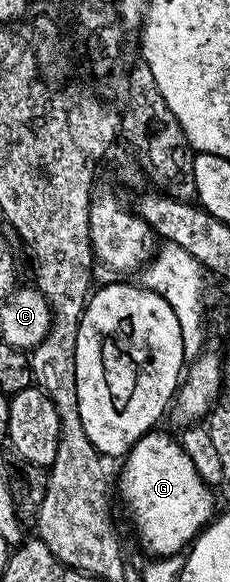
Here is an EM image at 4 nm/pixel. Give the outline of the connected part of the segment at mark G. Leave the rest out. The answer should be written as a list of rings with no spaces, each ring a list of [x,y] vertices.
[[[149,430],[141,436],[133,448],[128,449],[123,457],[124,465],[120,468],[120,496],[128,507],[128,516],[136,527],[136,536],[140,544],[153,557],[175,556],[183,553],[196,539],[198,533],[213,519],[213,489],[204,483],[204,479],[194,470],[190,454],[182,450],[179,439],[167,436],[164,432]]]

